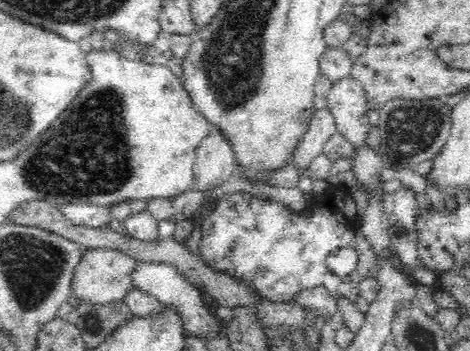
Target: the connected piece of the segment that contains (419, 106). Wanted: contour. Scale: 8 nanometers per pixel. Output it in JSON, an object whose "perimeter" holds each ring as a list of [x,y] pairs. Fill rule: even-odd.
{"perimeter":[[[443,98],[418,101],[390,101],[379,111],[378,132],[381,148],[378,151],[383,166],[398,172],[406,167],[413,169],[422,161],[433,160],[449,139],[452,112]]]}

